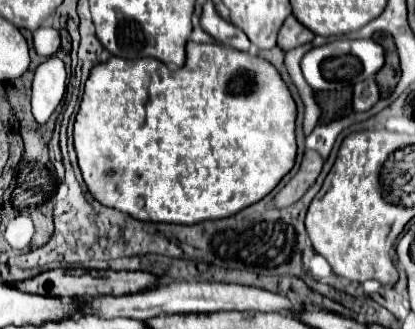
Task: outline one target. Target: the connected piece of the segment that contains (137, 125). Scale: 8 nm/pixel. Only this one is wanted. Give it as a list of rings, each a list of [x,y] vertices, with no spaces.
[[[187,43],[187,59],[185,65],[171,71],[165,63],[159,59],[121,59],[121,57],[109,57],[109,61],[99,63],[91,69],[89,79],[85,81],[83,99],[75,117],[73,127],[73,141],[75,141],[75,153],[79,161],[81,175],[87,183],[89,193],[105,207],[113,207],[121,213],[127,213],[139,221],[153,221],[153,223],[181,223],[181,225],[195,225],[199,221],[207,219],[223,219],[231,217],[237,211],[257,203],[263,199],[269,191],[275,189],[275,185],[291,171],[295,165],[295,117],[297,107],[295,101],[283,83],[279,71],[267,63],[265,59],[257,55],[249,55],[243,51],[235,51],[231,47],[219,45],[219,43]]]

